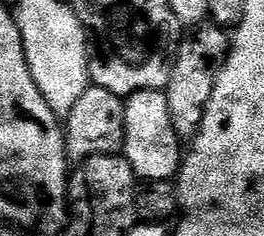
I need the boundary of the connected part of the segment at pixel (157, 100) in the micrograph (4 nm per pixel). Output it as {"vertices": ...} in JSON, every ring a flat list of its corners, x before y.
{"vertices":[[147,89,133,93,125,100,124,110,126,131,122,156,130,163,141,182,172,181,179,174,182,164,182,142,172,126,167,92]]}

